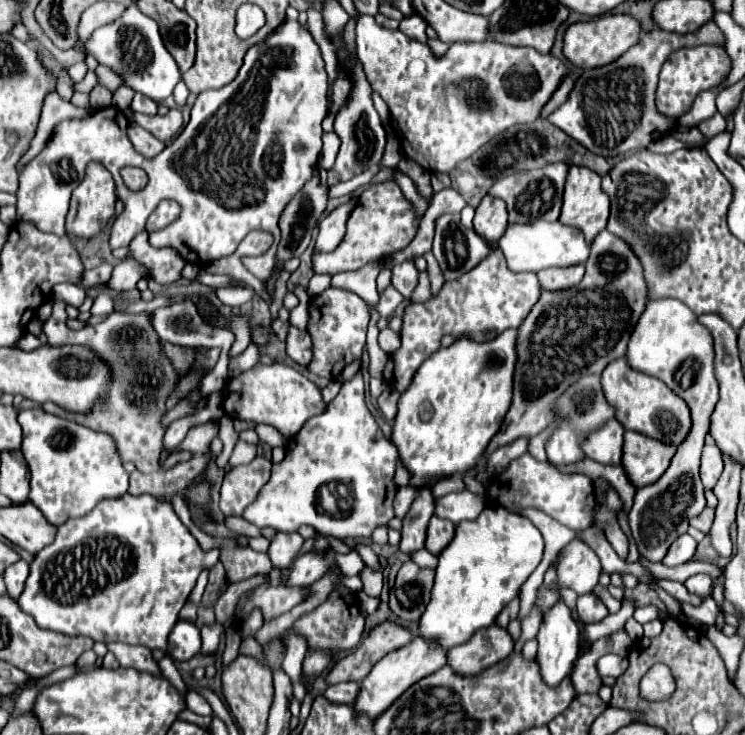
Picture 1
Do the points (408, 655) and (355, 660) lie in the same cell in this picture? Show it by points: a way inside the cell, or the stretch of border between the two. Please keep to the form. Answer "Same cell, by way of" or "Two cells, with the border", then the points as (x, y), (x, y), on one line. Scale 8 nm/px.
Two cells, with the border (360, 684), (384, 655), (394, 651), (394, 649), (401, 649), (404, 645), (408, 645), (412, 639), (415, 639), (416, 634)

